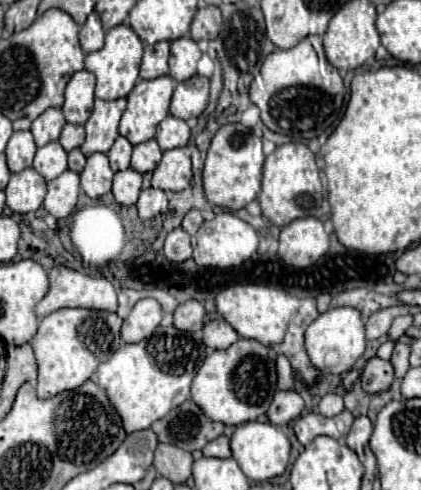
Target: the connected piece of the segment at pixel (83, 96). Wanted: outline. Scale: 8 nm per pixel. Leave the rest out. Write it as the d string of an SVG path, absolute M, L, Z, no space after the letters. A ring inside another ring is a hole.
M77 71L71 75L65 87L65 103L63 115L69 123L85 125L93 109L93 89L95 89L95 75L89 71Z

